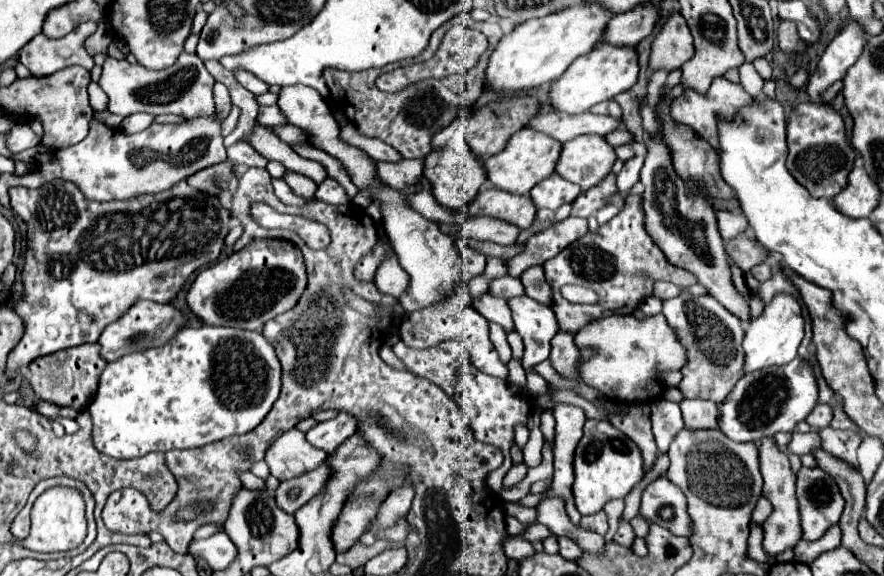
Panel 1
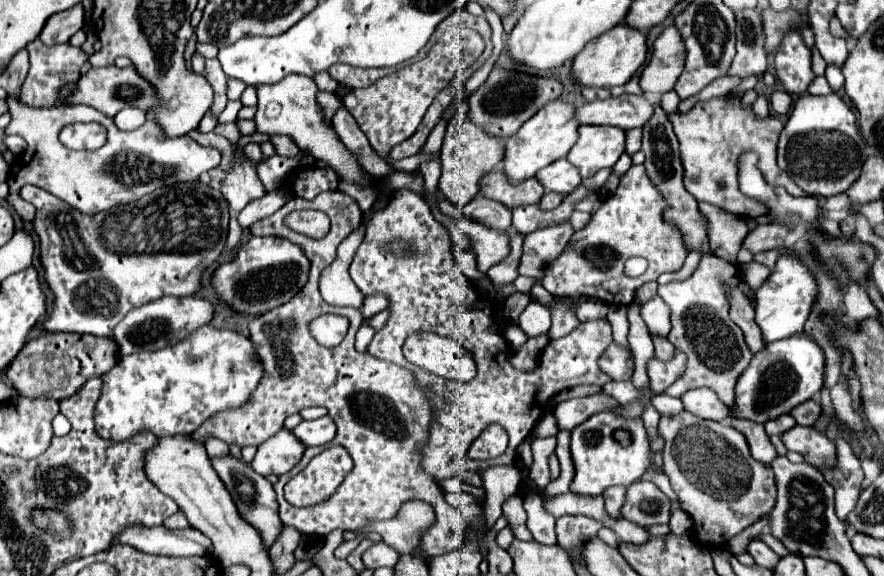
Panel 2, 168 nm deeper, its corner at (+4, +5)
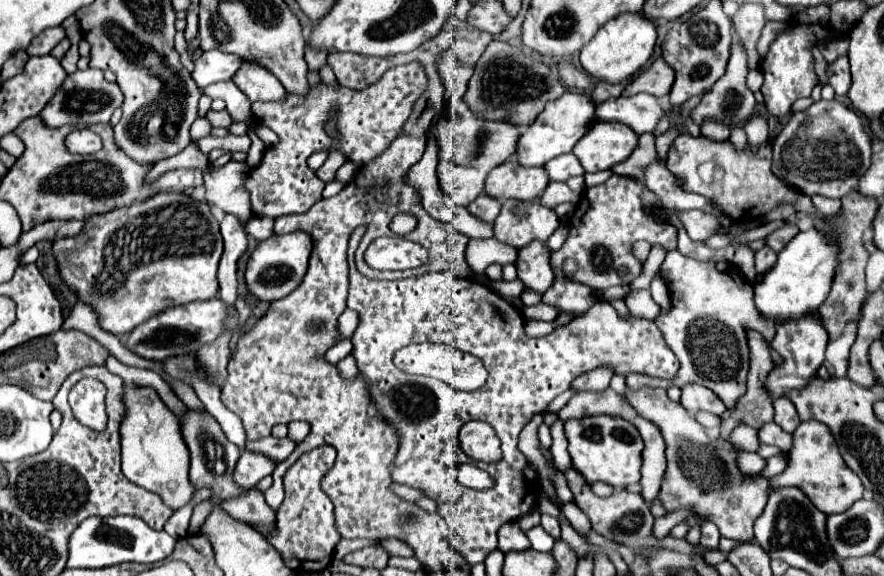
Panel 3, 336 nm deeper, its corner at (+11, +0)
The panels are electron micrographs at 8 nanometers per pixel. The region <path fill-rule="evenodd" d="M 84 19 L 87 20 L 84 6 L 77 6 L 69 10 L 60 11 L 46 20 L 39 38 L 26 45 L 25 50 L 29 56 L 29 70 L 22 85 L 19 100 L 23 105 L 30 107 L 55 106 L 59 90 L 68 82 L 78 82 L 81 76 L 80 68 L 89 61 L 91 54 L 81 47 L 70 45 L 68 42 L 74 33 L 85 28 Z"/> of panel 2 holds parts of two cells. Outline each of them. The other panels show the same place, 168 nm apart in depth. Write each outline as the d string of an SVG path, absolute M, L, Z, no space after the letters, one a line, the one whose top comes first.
M77 3L77 6L60 11L46 20L39 39L47 46L66 43L74 33L85 28L85 25L82 24L84 19L87 20L84 6Z
M39 38L34 39L25 47L29 56L29 70L22 85L19 100L30 107L55 106L59 90L68 82L78 82L81 76L80 68L89 61L91 54L81 47L70 45L69 42L47 46Z

